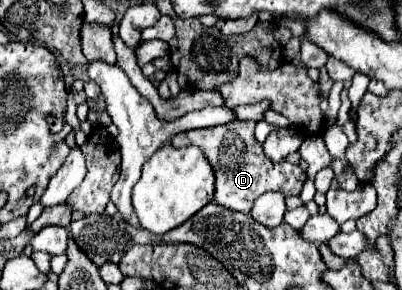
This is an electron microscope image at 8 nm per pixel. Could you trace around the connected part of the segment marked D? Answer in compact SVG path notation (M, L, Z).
M229 122L213 128L199 128L199 130L189 130L181 132L175 138L171 138L171 144L175 148L185 148L185 146L199 146L201 152L207 156L207 160L213 166L215 172L215 198L213 202L235 210L249 214L253 208L253 202L269 190L281 192L285 196L299 196L303 182L305 182L305 172L299 166L293 166L289 162L273 164L265 158L261 142L255 138L255 126L257 122Z

